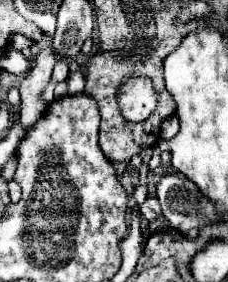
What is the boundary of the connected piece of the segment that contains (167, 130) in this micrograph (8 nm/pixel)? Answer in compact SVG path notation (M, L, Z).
M172 115L168 117L166 121L162 121L160 127L159 137L160 139L172 139L178 133L178 117Z

